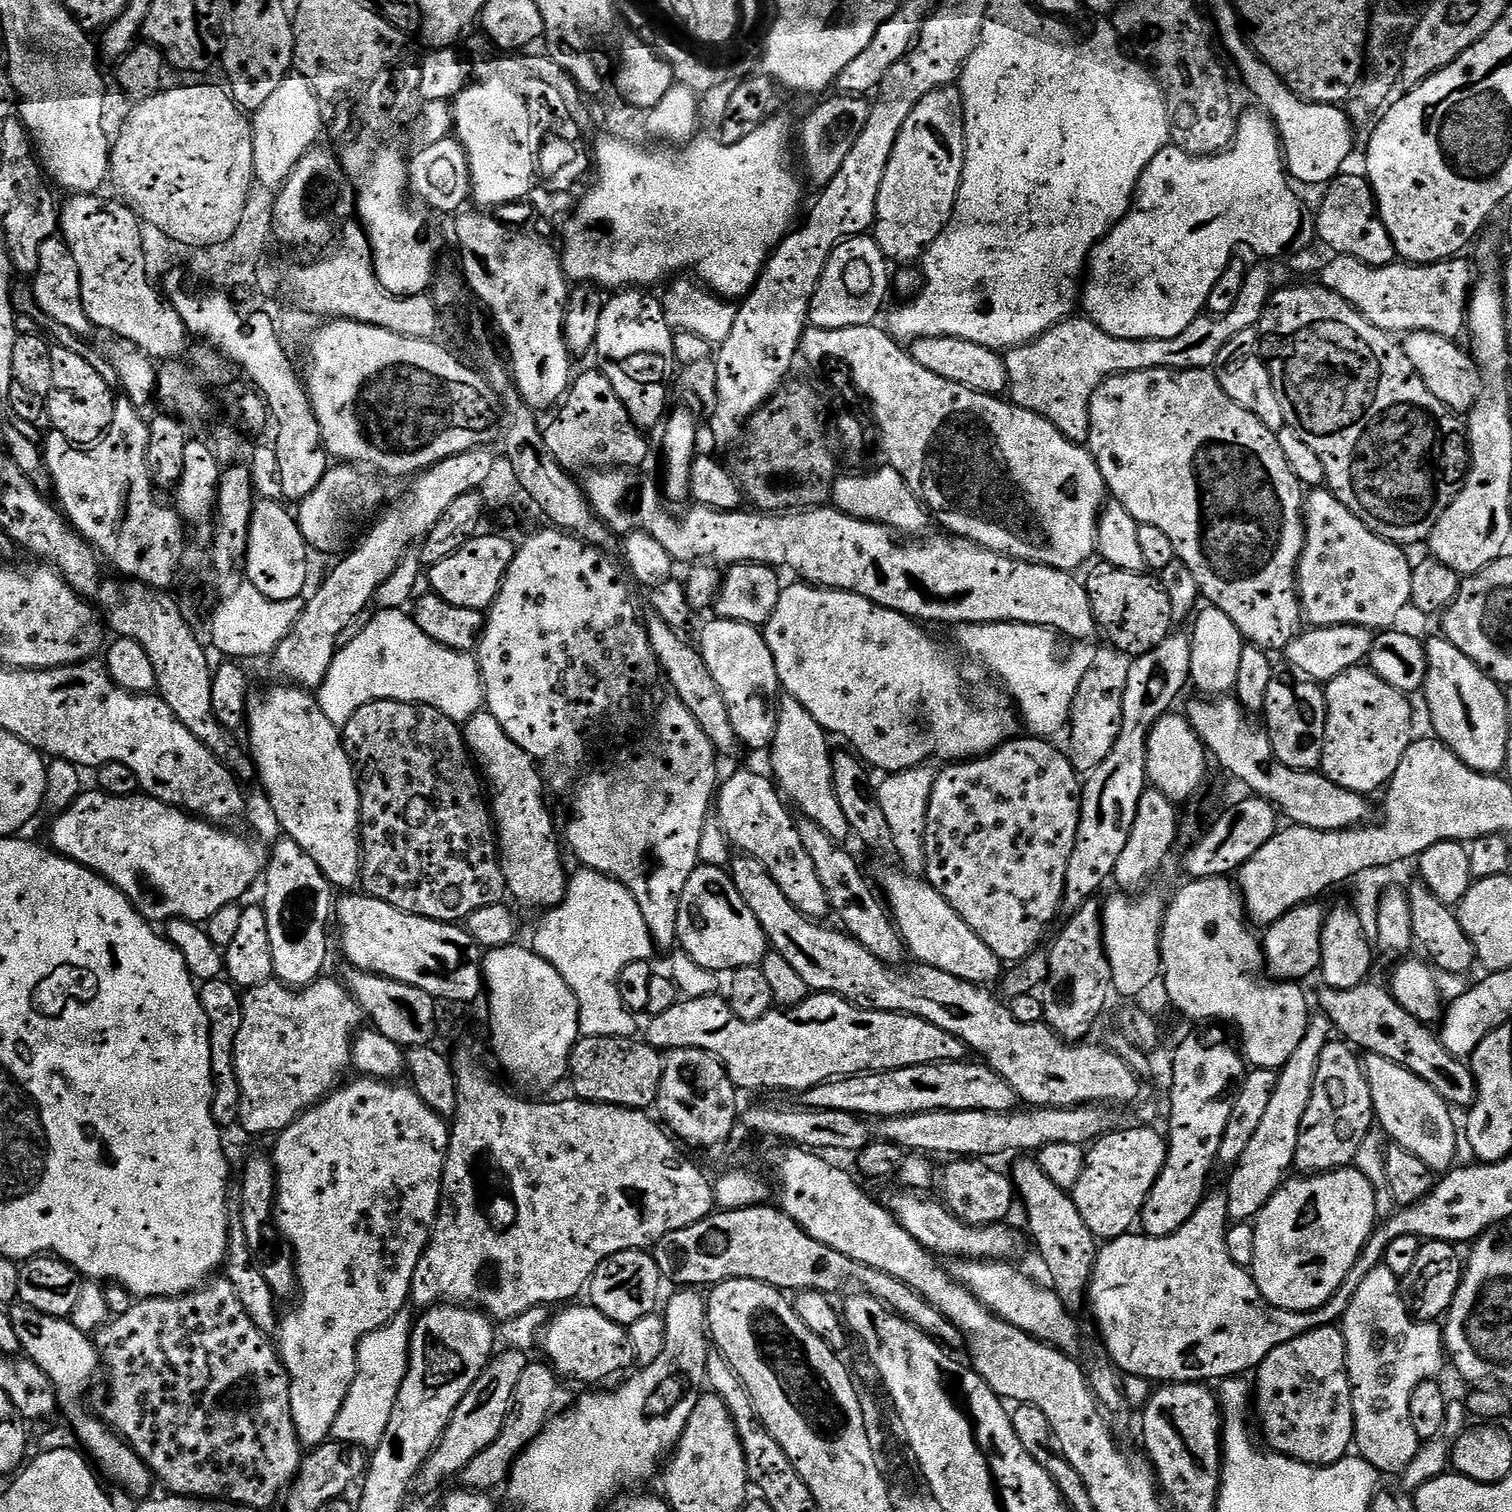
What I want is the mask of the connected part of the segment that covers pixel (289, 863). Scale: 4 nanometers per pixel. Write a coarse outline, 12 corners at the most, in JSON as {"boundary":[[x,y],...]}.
{"boundary":[[287,838],[262,873],[272,974],[303,990],[328,960],[330,885]]}

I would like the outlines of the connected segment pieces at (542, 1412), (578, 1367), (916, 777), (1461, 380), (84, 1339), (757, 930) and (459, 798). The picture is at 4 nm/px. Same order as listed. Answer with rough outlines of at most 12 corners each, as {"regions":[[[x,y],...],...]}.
{"regions":[[[528,1363],[498,1438],[458,1480],[492,1490],[553,1415],[557,1373]],[[564,1306],[542,1332],[547,1363],[592,1386],[633,1363],[628,1328]],[[933,769],[883,777],[876,800],[903,871],[924,870]],[[1403,337],[1430,394],[1453,412],[1475,407],[1482,378],[1455,339]],[[13,1303],[19,1351],[78,1403],[102,1364],[71,1319]],[[723,867],[680,891],[676,939],[707,972],[759,965],[762,926]],[[375,700],[342,725],[358,884],[407,916],[505,899],[461,725]]]}

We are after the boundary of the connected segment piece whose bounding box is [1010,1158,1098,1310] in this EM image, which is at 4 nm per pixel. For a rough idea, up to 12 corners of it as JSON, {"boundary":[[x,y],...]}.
{"boundary":[[1010,1171],[1051,1287],[1083,1309],[1098,1241],[1065,1189]]}

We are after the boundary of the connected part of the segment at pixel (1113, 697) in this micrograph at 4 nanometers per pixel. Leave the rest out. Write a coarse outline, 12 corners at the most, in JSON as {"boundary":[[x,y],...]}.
{"boundary":[[1097,649],[1069,716],[1078,774],[1105,761],[1122,726],[1131,659]]}

